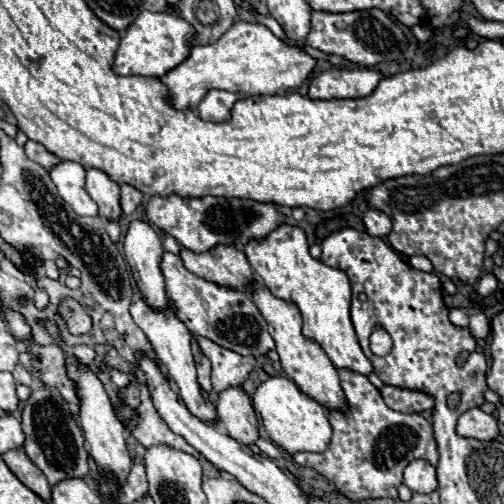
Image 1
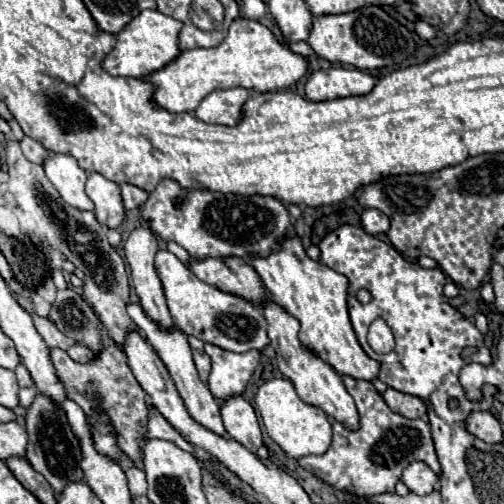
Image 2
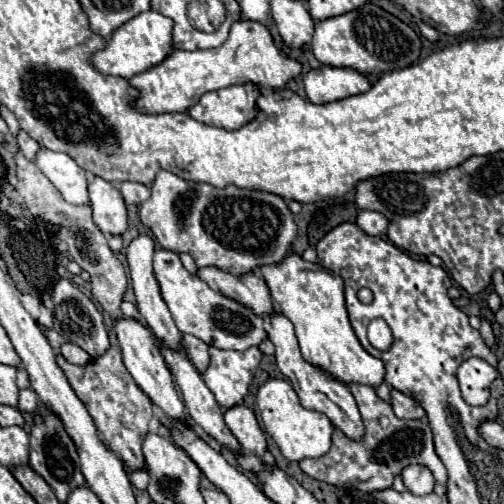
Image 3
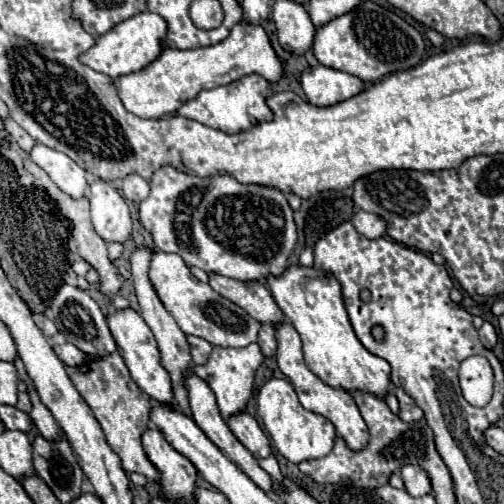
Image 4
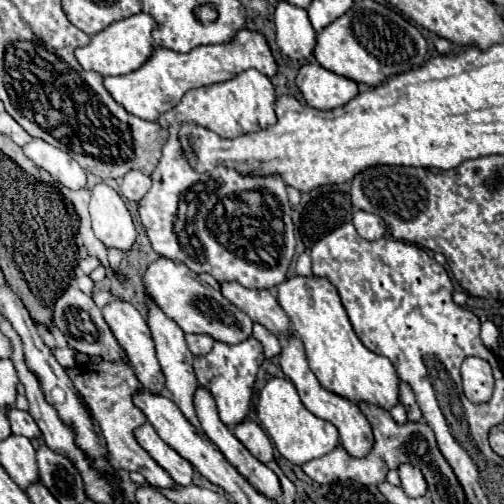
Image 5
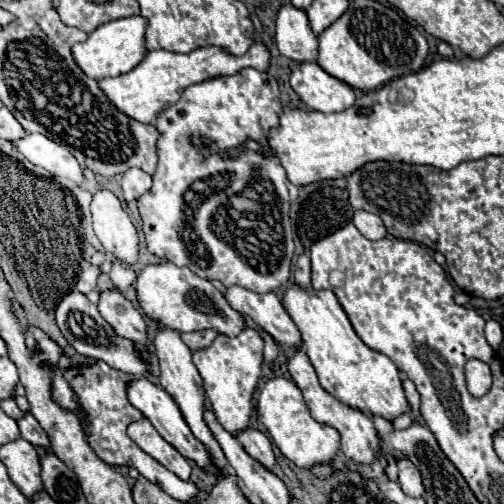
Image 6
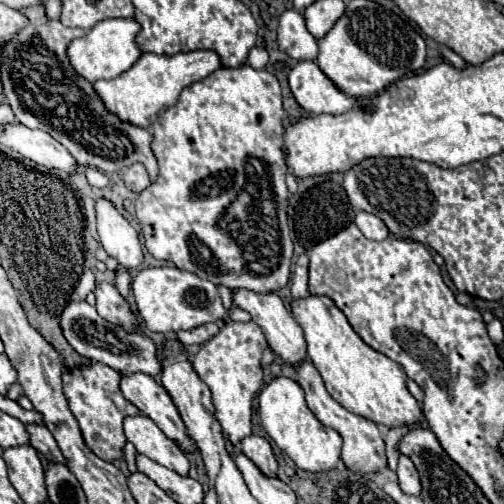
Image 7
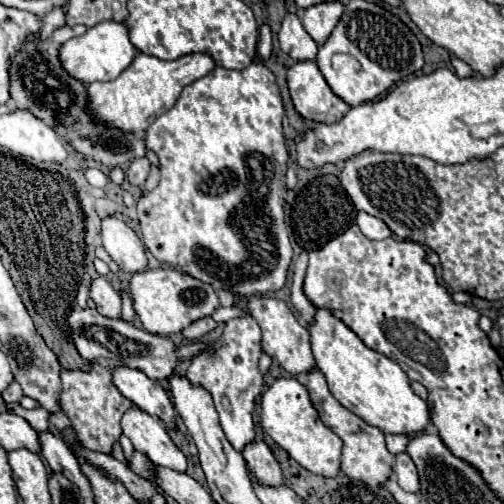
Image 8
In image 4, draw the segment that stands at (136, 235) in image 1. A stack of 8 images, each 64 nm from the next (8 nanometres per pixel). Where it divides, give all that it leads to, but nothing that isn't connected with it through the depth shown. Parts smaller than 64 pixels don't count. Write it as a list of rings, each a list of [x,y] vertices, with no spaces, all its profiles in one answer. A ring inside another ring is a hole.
[[[138,246],[132,254],[130,254],[130,264],[132,264],[132,280],[134,280],[134,288],[136,288],[136,298],[140,304],[140,316],[144,318],[144,322],[150,326],[150,330],[156,336],[160,354],[162,354],[162,366],[170,372],[172,384],[174,384],[174,396],[176,402],[180,404],[180,408],[190,414],[188,408],[188,398],[186,398],[186,390],[182,386],[182,376],[190,370],[190,348],[186,342],[186,334],[178,328],[178,324],[172,320],[172,316],[168,314],[168,310],[164,308],[164,304],[160,302],[150,278],[148,278],[148,270],[150,270],[150,260],[152,260],[152,252],[148,250],[148,246]]]

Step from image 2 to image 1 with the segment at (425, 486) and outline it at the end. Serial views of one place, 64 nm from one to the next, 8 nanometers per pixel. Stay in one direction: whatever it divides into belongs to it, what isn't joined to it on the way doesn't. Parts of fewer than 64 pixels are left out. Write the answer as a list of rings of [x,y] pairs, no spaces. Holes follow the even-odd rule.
[[[412,460],[404,470],[404,484],[418,494],[430,494],[438,488],[436,468],[428,460]]]

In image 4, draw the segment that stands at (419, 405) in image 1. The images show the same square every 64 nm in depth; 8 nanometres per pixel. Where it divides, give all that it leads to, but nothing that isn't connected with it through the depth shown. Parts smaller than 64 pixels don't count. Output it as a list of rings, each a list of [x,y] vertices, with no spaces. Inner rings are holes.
[[[396,388],[394,390],[398,402],[400,402],[400,410],[398,410],[398,418],[402,418],[404,422],[416,422],[424,416],[424,412],[418,408],[418,404],[402,390],[402,388]]]

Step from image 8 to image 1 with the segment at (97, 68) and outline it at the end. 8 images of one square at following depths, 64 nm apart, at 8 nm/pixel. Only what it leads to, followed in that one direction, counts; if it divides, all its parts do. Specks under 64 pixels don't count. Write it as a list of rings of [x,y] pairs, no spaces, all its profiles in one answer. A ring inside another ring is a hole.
[[[142,12],[132,22],[132,26],[122,34],[120,48],[114,58],[114,72],[120,76],[140,74],[162,78],[190,56],[194,36],[196,36],[194,26],[180,16],[172,16],[166,12]]]

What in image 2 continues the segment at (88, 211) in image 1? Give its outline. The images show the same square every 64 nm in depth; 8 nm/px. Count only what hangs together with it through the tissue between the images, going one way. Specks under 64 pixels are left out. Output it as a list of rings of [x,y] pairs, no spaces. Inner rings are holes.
[[[50,154],[44,160],[44,172],[48,180],[54,184],[54,188],[60,192],[62,200],[78,210],[94,210],[92,200],[88,200],[84,192],[86,184],[86,172],[78,166],[76,158],[72,156],[60,156],[60,154]]]

